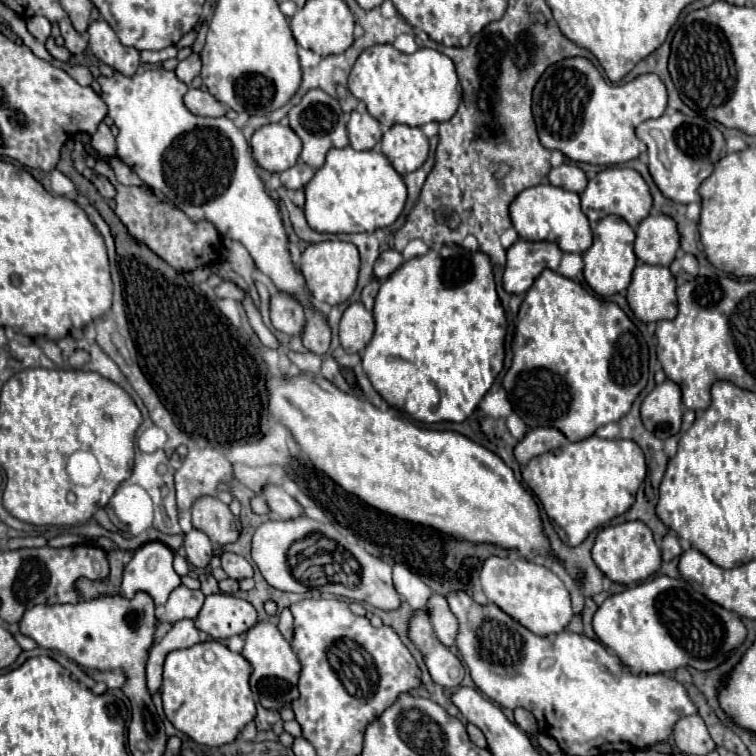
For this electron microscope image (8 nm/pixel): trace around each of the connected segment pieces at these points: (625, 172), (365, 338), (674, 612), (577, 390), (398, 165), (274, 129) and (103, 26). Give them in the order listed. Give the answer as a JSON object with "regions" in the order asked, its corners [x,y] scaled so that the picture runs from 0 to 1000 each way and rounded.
{"regions":[[[[806,221],[806,224],[792,226],[790,234],[782,237],[776,250],[769,255],[769,276],[784,298],[795,287],[803,287],[811,282],[811,284],[824,287],[840,303],[858,284],[861,271],[864,271],[864,263],[861,263],[856,242],[840,224],[829,224],[829,221]]],[[[478,398],[464,401],[448,427],[448,448],[459,467],[478,467],[491,451],[496,438],[493,414],[480,406]]],[[[882,761],[864,763],[840,776],[827,779],[824,784],[808,787],[792,803],[784,816],[784,832],[798,853],[803,853],[837,890],[882,890],[896,882],[917,882],[922,888],[940,888],[959,877],[964,866],[983,853],[988,832],[980,816],[970,808],[956,806],[954,800],[938,795],[933,787],[922,784],[909,769],[888,766]]],[[[721,356],[697,385],[676,451],[679,480],[665,499],[665,515],[679,536],[679,544],[697,565],[734,565],[753,583],[782,578],[790,565],[819,557],[832,546],[840,525],[851,517],[858,499],[858,464],[851,456],[851,443],[832,425],[816,401],[798,398],[771,382],[766,374]]],[[[520,165],[504,184],[504,200],[528,231],[554,224],[567,202],[567,187],[554,168]]],[[[356,163],[335,176],[332,200],[337,216],[345,224],[356,229],[372,229],[393,216],[398,202],[398,184],[388,176],[385,168]]],[[[136,25],[123,28],[118,33],[115,44],[118,44],[118,62],[128,78],[134,78],[139,86],[149,89],[152,94],[157,94],[163,99],[181,97],[181,91],[187,86],[184,67],[176,62],[160,60],[157,49],[152,46],[152,41],[144,36],[142,28],[136,28]]]]}

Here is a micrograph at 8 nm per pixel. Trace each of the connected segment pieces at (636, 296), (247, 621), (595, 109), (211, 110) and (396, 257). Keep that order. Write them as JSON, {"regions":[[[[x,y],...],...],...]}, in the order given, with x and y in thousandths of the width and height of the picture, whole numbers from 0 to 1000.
{"regions":[[[[843,348],[837,356],[837,369],[835,377],[829,380],[829,401],[837,411],[837,417],[851,425],[874,425],[874,422],[890,422],[896,417],[896,390],[893,390],[893,366],[882,353],[874,351],[856,351],[856,348]]],[[[287,784],[271,790],[271,798],[255,824],[276,843],[295,848],[329,835],[340,824],[340,808],[319,790]]],[[[774,75],[726,86],[705,118],[705,155],[716,192],[742,200],[761,216],[807,220],[843,210],[856,194],[843,184],[840,168],[877,152],[880,142],[882,118],[869,99],[853,97],[832,110],[808,112]]],[[[250,118],[245,126],[245,139],[253,149],[271,155],[295,155],[300,149],[300,144],[276,120],[266,118]]],[[[512,329],[512,332],[504,335],[504,340],[496,348],[496,366],[501,372],[507,372],[530,351],[533,351],[533,337],[528,332],[522,332],[522,329]]]]}

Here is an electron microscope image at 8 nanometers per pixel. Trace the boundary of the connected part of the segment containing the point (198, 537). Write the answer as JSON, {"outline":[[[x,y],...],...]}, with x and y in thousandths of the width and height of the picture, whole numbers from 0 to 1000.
{"outline":[[[253,700],[245,708],[245,729],[247,729],[247,742],[263,753],[274,750],[282,737],[282,721],[276,710],[261,700]]]}

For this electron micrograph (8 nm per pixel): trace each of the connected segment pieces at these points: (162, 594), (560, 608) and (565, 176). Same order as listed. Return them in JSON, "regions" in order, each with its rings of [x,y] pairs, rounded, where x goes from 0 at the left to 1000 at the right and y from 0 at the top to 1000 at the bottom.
{"regions":[[[[192,718],[165,750],[160,782],[165,790],[194,782],[205,800],[218,800],[224,784],[237,774],[239,763],[229,755],[229,729],[216,718]]],[[[647,737],[636,753],[636,776],[652,800],[657,800],[708,840],[742,837],[758,819],[747,771],[718,747],[694,739]]],[[[745,216],[745,218],[726,226],[726,242],[734,247],[745,247],[750,253],[758,253],[758,255],[769,255],[776,245],[776,234],[763,218]]]]}

